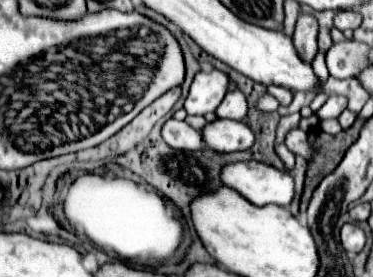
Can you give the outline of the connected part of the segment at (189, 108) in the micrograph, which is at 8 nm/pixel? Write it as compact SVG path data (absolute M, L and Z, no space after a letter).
M218 69L196 73L184 103L186 113L206 115L210 111L216 111L216 107L220 105L220 101L228 91L228 83L230 83L230 77Z

